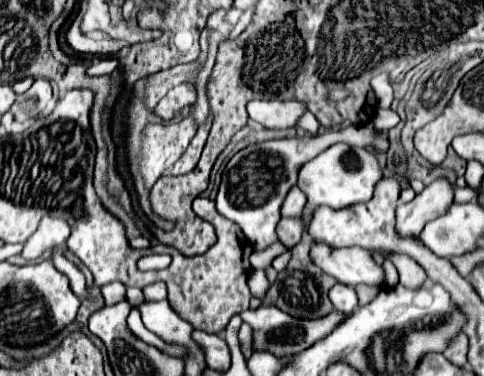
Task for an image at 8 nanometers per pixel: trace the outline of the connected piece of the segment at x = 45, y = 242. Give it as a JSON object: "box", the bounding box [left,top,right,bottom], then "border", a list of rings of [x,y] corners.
{"box":[23,216,69,260],"border":[[[45,216],[41,220],[41,224],[39,224],[39,230],[25,242],[23,256],[27,260],[35,260],[45,250],[51,250],[55,246],[65,244],[67,238],[69,238],[69,224],[65,220],[61,220],[61,218]]]}

